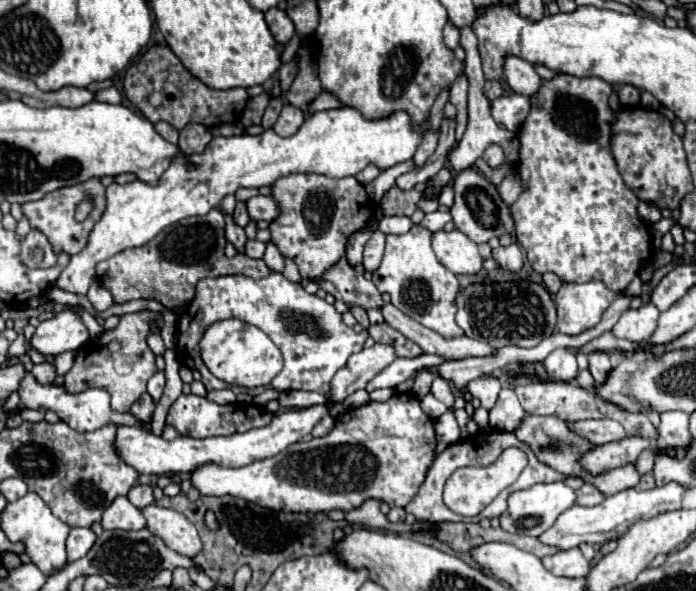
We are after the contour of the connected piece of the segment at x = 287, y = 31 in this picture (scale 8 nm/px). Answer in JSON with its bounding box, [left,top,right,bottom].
[266,8,294,44]

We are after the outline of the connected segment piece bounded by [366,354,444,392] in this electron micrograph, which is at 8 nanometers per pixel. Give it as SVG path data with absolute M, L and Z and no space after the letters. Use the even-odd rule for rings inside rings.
M422 354L418 358L396 358L390 366L386 366L380 374L376 374L366 390L378 390L378 388L396 388L398 384L402 384L404 380L408 380L410 376L416 374L416 370L420 370L422 366L436 366L444 362L442 356L434 356L434 354Z

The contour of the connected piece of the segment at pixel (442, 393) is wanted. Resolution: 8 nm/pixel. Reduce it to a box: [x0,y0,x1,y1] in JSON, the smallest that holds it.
[430,378,454,406]

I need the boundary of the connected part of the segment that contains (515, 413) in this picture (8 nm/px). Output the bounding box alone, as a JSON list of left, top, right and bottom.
[490,388,526,432]

